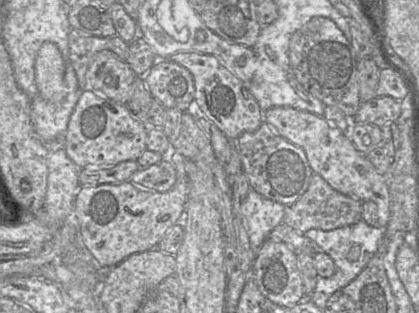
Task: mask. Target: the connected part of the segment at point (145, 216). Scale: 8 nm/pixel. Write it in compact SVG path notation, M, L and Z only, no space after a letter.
M173 147L163 155L175 167L177 174L177 180L168 192L141 188L131 181L79 189L73 213L79 224L81 239L98 266L112 268L135 253L157 248L170 228L181 223L190 194L186 158Z

